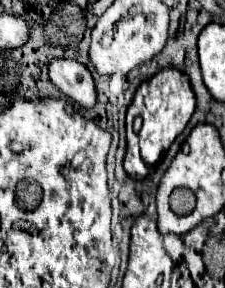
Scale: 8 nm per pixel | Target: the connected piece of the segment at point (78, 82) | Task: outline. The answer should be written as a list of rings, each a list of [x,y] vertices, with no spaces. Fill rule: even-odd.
[[[55,58],[49,62],[49,78],[71,102],[79,104],[83,110],[95,104],[95,82],[83,64],[75,60]]]

